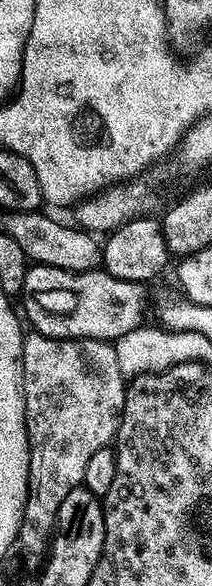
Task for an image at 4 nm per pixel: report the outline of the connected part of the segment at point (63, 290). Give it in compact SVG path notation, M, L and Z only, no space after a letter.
M34 264L24 276L21 313L44 336L117 340L143 325L146 290L143 283L120 280L102 268L76 272Z

